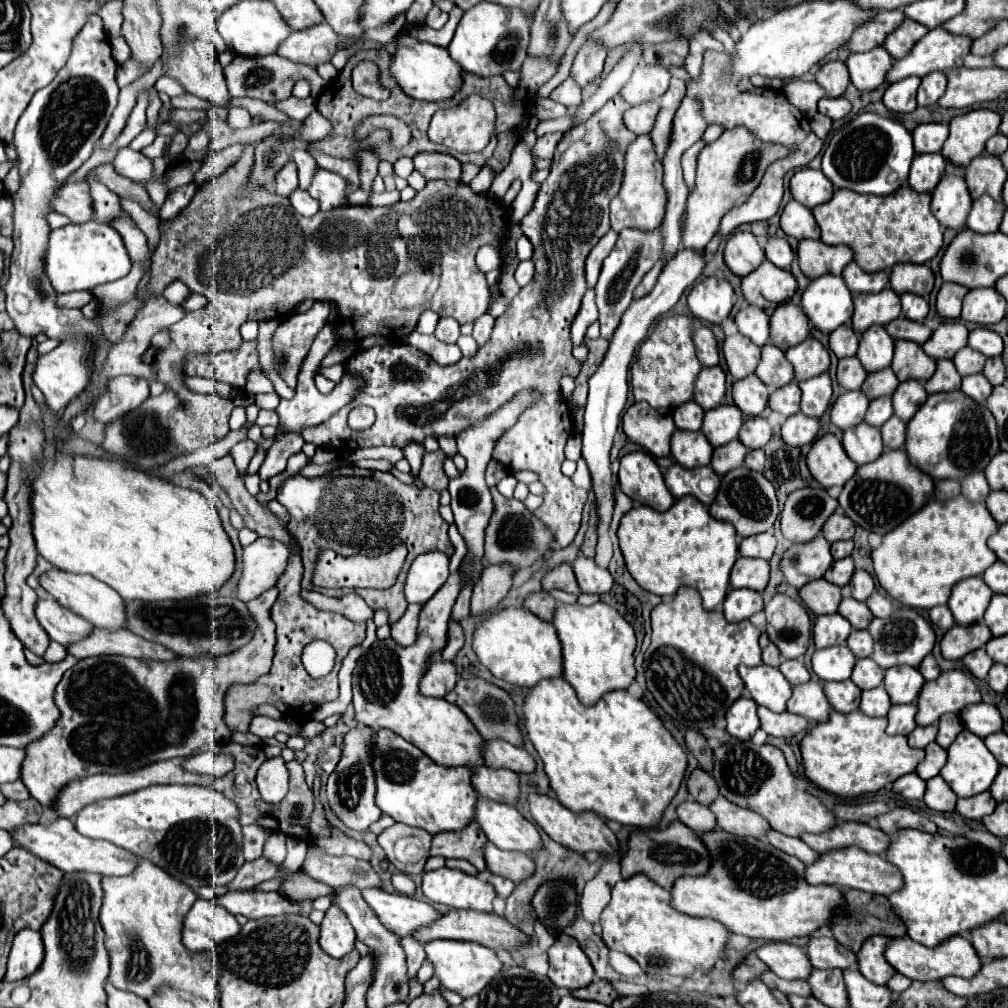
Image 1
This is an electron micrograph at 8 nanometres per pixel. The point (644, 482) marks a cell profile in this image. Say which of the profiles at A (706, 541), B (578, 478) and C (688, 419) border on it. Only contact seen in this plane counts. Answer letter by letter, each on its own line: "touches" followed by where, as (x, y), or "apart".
A: touches (659, 510)
B: apart
C: apart

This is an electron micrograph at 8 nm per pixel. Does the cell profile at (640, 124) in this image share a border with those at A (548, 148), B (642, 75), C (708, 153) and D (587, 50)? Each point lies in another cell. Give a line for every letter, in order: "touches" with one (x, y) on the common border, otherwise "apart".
A: apart
B: touches (644, 102)
C: apart
D: apart

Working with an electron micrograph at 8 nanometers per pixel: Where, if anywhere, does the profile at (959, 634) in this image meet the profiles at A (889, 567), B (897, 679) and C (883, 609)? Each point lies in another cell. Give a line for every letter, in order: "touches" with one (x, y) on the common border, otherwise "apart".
A: apart
B: apart
C: apart

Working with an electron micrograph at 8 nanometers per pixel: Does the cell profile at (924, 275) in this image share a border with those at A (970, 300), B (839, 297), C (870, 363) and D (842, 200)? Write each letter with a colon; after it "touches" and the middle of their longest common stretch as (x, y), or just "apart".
A: apart
B: apart
C: apart
D: touches (907, 262)

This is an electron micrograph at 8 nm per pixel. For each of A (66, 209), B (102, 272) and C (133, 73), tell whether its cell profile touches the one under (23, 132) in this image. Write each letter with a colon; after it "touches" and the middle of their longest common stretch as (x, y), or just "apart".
A: touches (56, 194)
B: touches (45, 265)
C: touches (117, 81)

